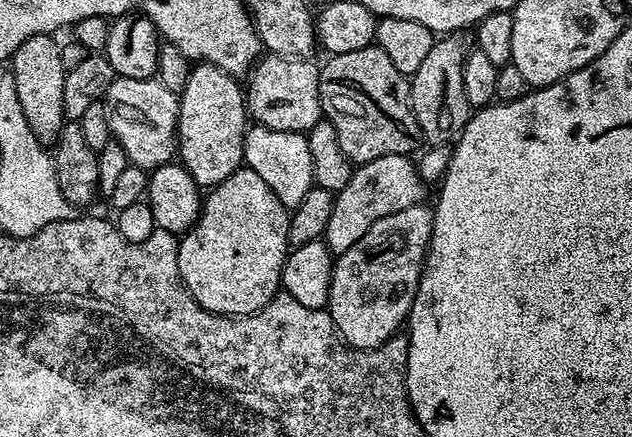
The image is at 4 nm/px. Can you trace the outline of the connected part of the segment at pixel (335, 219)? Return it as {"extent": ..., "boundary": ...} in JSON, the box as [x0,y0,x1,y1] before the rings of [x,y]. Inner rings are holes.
{"extent":[324,154,424,255],"boundary":[[[393,154],[361,163],[348,180],[348,184],[344,184],[344,188],[334,195],[332,217],[328,219],[328,228],[324,235],[331,255],[348,252],[348,248],[352,248],[352,244],[356,244],[376,220],[392,216],[392,212],[400,212],[409,206],[419,205],[423,201],[422,189],[424,183],[413,157]]]}

